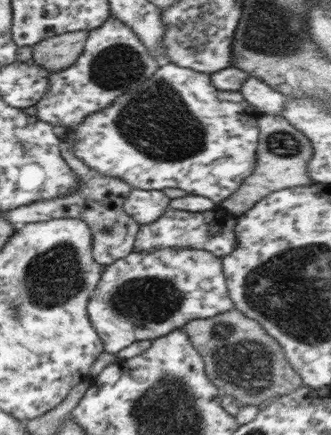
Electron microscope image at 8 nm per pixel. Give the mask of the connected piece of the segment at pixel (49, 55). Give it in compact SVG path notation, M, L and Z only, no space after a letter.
M89 31L66 32L33 45L32 62L50 72L67 69L81 55Z

